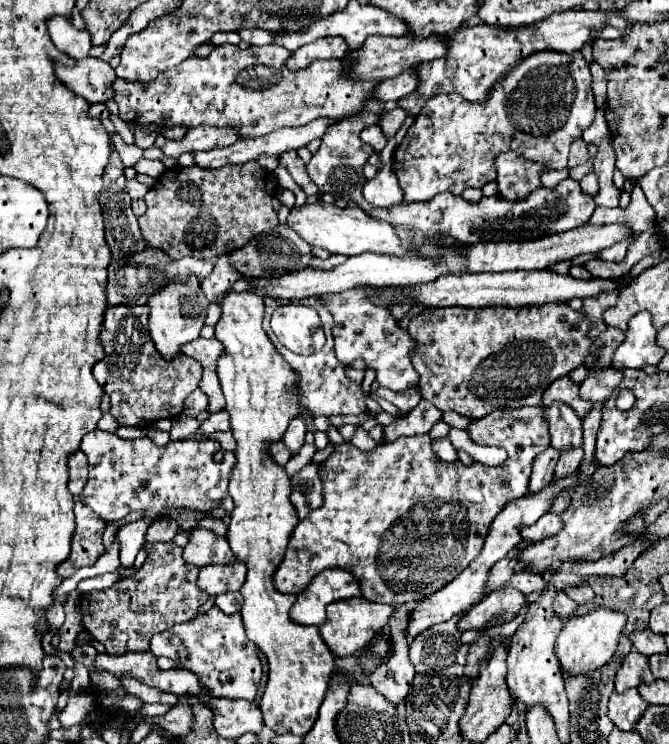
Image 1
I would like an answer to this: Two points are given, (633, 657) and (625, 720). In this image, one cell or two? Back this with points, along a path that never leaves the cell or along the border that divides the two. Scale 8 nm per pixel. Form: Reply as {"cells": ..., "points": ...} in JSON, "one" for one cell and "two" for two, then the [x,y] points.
{"cells":"two","points":[[615,691],[622,693],[626,690],[629,690],[630,688],[638,689]]}

